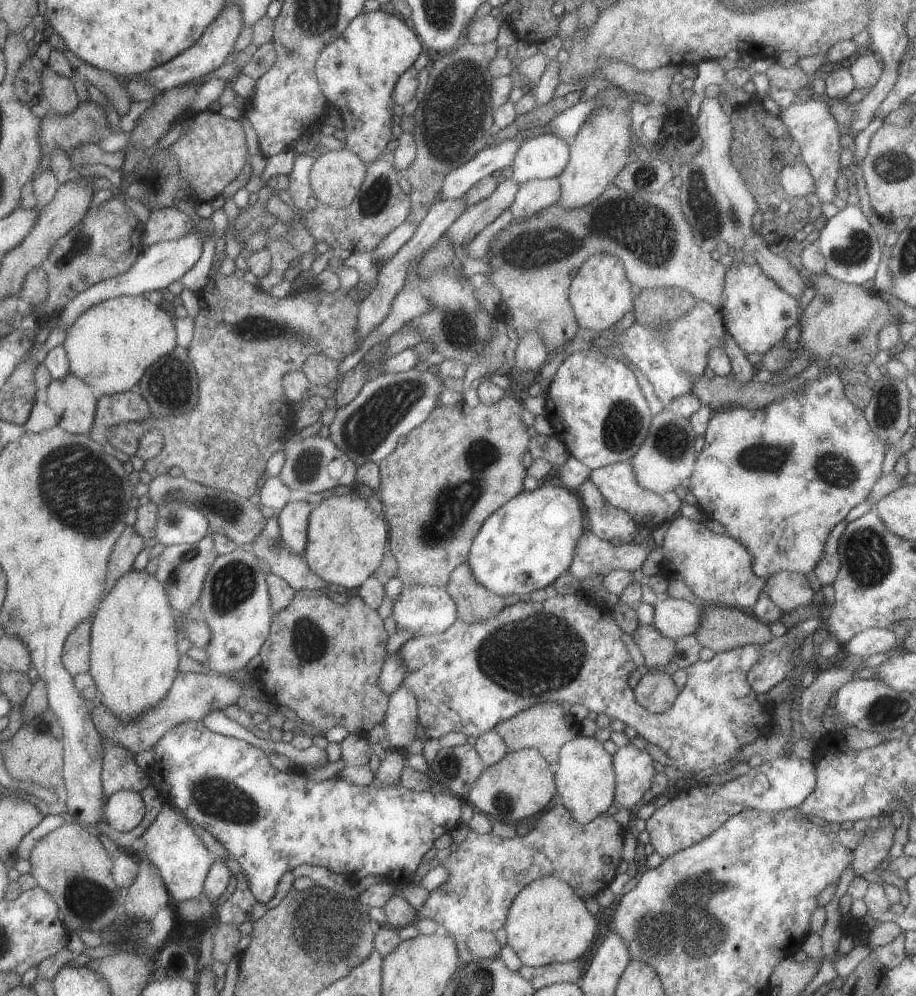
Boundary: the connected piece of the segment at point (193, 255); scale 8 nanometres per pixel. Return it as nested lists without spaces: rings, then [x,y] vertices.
[[[197,230],[190,232],[174,241],[155,241],[150,245],[144,246],[142,252],[137,255],[135,262],[120,275],[99,281],[92,284],[89,288],[82,290],[73,300],[70,300],[62,308],[58,318],[57,327],[65,327],[66,330],[70,324],[90,306],[99,304],[105,299],[110,299],[119,295],[141,295],[148,290],[161,290],[166,288],[174,280],[180,280],[181,276],[195,264],[195,261],[201,254],[203,239],[200,238]]]

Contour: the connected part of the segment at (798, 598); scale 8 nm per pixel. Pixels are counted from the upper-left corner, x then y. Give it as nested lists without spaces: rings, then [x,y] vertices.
[[[775,571],[764,578],[762,594],[767,595],[773,604],[787,614],[798,606],[815,602],[816,593],[811,589],[805,575],[789,571]]]

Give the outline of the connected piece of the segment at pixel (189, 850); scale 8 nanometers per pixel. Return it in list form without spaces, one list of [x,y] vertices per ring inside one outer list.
[[[163,801],[155,819],[135,842],[138,857],[150,861],[160,874],[166,891],[173,900],[186,901],[202,892],[204,880],[214,859],[195,834],[186,816],[168,801]]]

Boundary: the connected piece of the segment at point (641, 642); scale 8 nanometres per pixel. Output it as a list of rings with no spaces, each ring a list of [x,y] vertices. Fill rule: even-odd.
[[[652,623],[639,624],[630,635],[644,658],[643,669],[665,666],[674,651],[674,640],[663,636]]]

